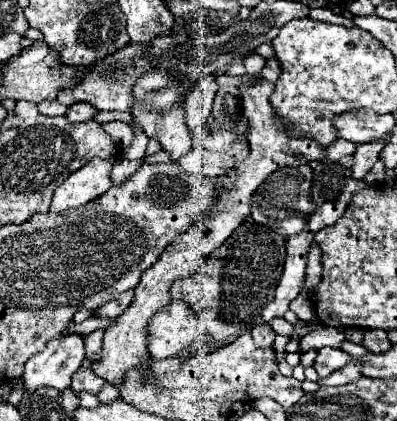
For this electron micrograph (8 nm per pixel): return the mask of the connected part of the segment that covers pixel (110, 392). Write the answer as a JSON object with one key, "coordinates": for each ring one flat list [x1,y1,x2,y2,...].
{"coordinates":[[105,383,101,391,96,396,98,397,101,403,109,404,120,397,119,391,115,390,118,389,108,383]]}

